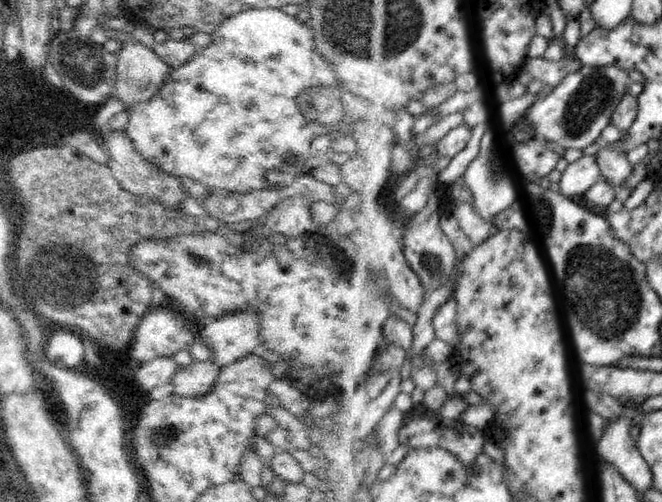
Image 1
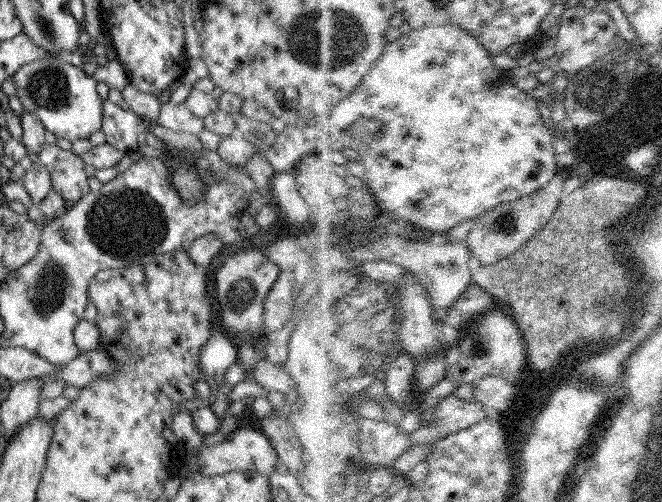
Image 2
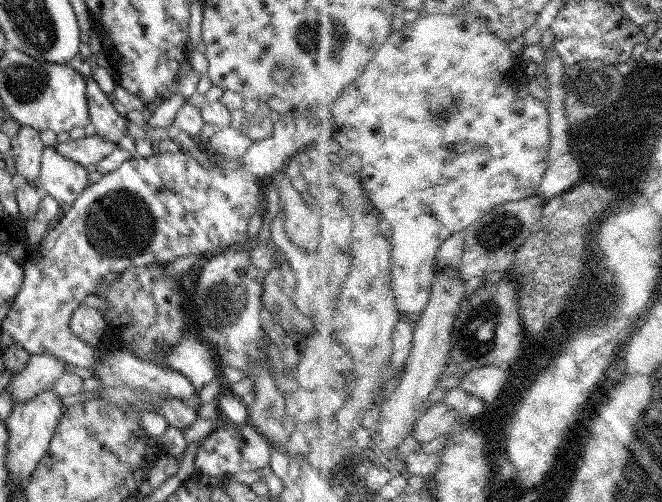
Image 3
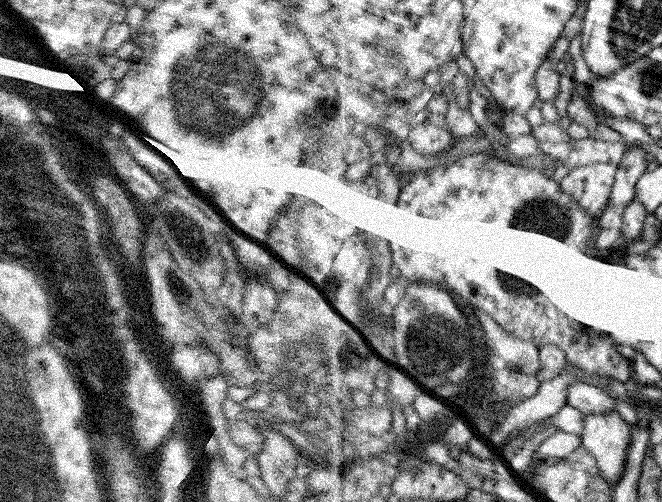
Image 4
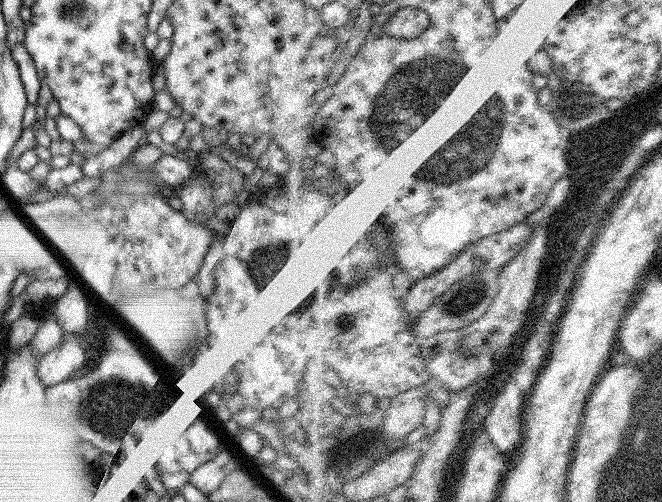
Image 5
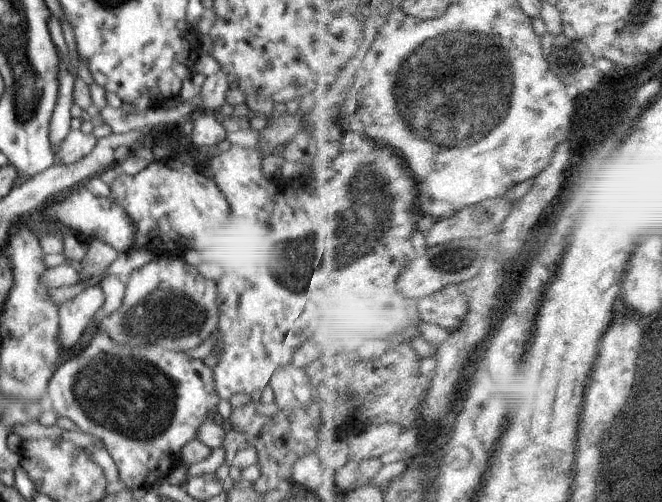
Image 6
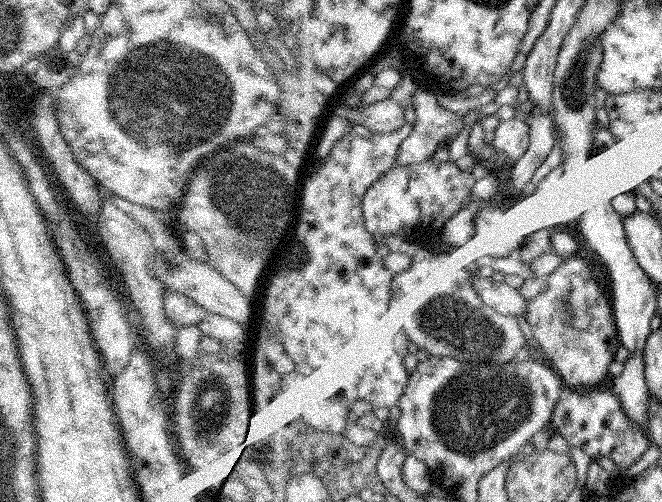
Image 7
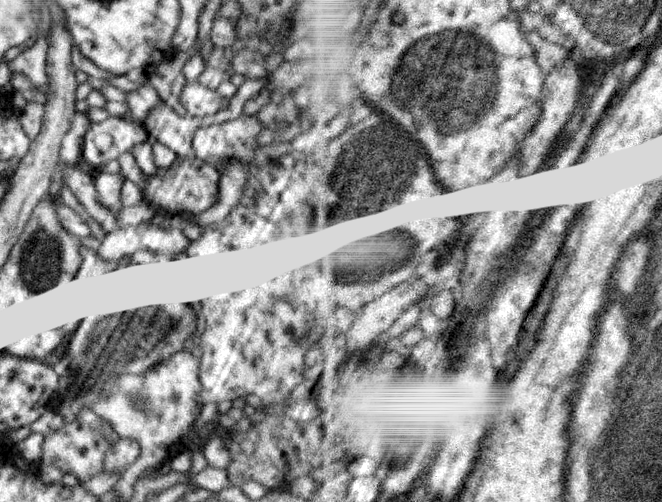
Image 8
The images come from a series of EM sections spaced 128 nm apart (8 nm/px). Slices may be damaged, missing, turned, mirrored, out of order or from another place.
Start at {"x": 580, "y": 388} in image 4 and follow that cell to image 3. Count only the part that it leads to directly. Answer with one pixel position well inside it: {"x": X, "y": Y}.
{"x": 43, "y": 371}

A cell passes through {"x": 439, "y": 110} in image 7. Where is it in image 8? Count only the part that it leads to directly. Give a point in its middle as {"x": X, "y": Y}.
{"x": 163, "y": 125}

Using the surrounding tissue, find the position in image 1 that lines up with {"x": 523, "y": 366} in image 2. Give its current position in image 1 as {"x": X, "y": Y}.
{"x": 149, "y": 339}

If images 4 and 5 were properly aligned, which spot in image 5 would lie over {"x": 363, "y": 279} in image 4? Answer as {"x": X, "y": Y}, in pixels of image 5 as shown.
{"x": 248, "y": 265}

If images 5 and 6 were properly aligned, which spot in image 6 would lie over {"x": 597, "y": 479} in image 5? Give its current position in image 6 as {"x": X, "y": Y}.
{"x": 604, "y": 448}

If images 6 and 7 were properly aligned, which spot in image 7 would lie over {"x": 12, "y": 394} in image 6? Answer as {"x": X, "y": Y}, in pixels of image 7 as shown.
{"x": 595, "y": 412}

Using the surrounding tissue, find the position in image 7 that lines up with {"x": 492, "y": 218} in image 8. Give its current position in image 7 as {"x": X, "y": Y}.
{"x": 123, "y": 198}

